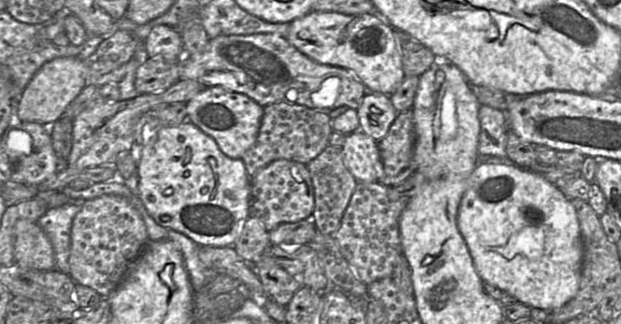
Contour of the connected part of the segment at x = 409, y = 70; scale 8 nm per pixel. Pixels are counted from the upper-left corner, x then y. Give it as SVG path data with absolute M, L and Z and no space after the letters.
M395 30L395 34L402 57L404 75L421 76L431 67L435 55L410 34L398 30Z

